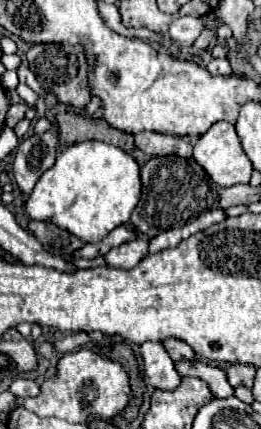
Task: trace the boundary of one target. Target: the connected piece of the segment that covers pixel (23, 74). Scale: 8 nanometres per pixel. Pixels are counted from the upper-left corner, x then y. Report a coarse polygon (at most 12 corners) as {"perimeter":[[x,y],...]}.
{"perimeter":[[21,66],[19,80],[31,86],[37,94],[47,94],[35,74]]}

